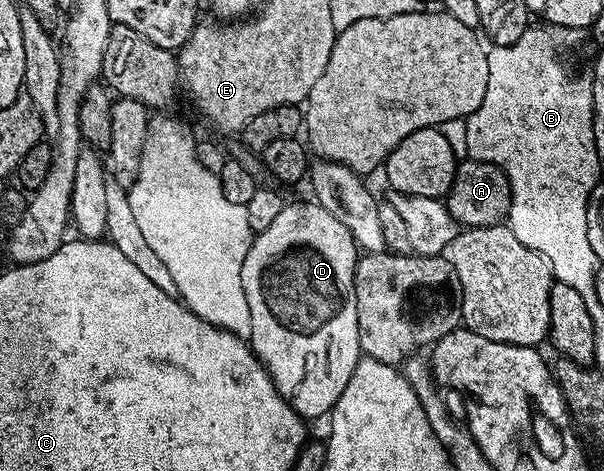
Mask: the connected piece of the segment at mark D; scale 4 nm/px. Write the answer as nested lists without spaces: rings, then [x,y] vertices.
[[[290,200],[283,207],[283,211],[279,211],[279,216],[271,223],[271,227],[267,227],[267,231],[254,236],[251,247],[247,251],[247,259],[243,259],[243,271],[241,272],[243,295],[247,295],[247,307],[251,311],[251,331],[247,338],[248,344],[251,346],[254,355],[265,365],[265,369],[275,383],[279,395],[302,419],[321,416],[324,418],[333,412],[339,395],[343,395],[343,387],[347,387],[347,379],[351,379],[351,371],[355,371],[358,361],[363,356],[359,343],[359,319],[355,307],[355,267],[359,260],[357,243],[351,235],[351,231],[347,227],[343,227],[343,223],[339,223],[339,219],[335,219],[335,215],[331,215],[331,211],[327,211],[318,205],[316,200],[308,200]]]

